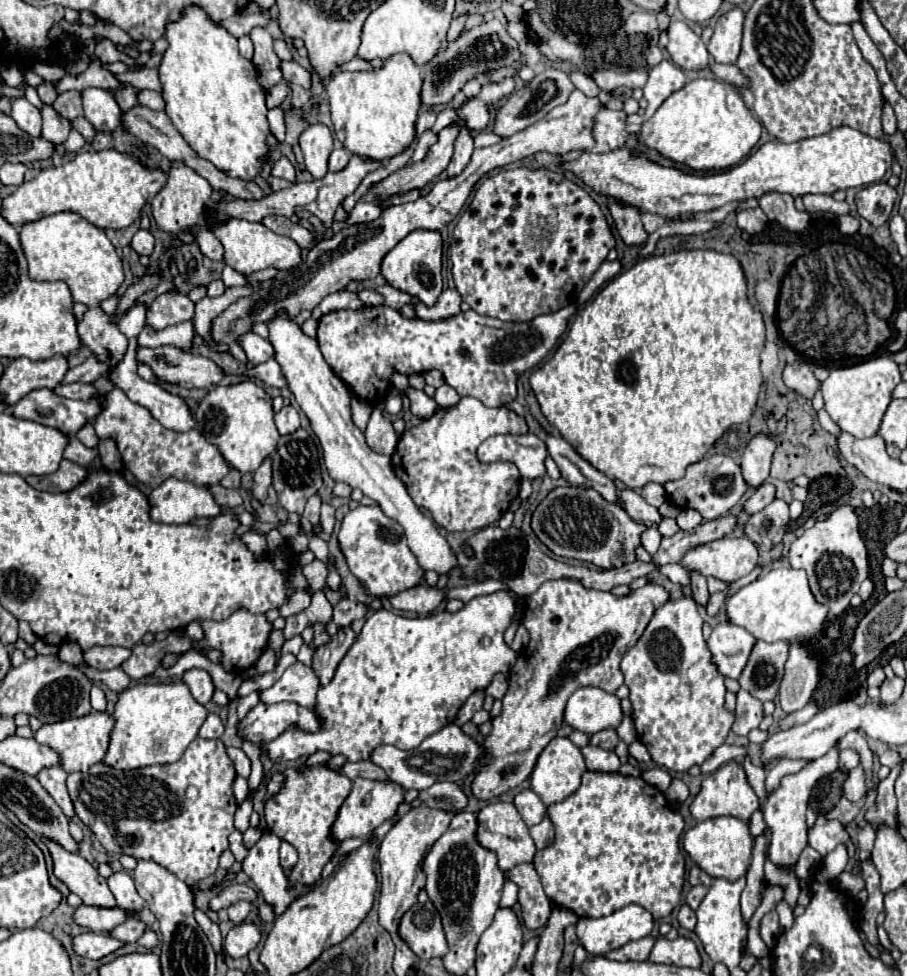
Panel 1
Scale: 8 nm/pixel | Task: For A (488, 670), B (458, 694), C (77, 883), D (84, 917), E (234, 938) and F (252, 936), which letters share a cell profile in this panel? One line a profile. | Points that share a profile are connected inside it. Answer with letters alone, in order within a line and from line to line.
A B
C
D
E F

